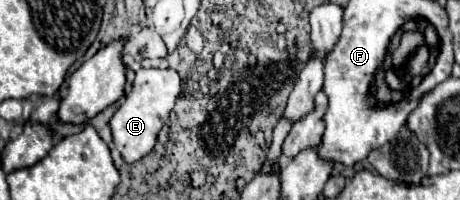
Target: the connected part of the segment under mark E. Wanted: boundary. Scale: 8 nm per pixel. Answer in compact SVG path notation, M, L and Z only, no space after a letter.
M150 68L150 70L138 70L132 92L124 98L116 114L110 118L110 130L114 144L118 152L122 154L124 162L132 164L142 160L146 154L152 152L156 136L164 122L168 120L168 114L172 112L176 98L180 96L180 76L172 68Z

